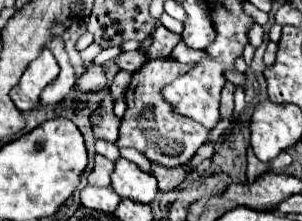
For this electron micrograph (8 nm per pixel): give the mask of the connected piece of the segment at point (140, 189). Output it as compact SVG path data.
M119 158L115 162L115 172L111 174L111 186L121 198L129 198L139 204L151 204L157 198L155 176L141 172L137 164L125 158Z

